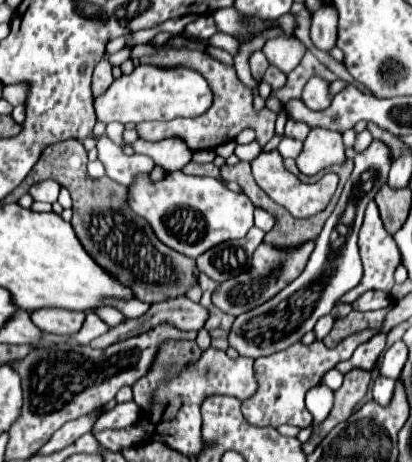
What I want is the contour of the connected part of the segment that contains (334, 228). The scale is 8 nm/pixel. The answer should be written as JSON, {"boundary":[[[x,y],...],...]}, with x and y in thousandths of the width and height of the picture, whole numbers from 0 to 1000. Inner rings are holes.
{"boundary":[[[903,303],[903,312],[879,329],[840,320],[837,333],[859,351],[854,381],[840,394],[811,459],[801,463],[777,511],[767,515],[767,537],[738,589],[694,623],[684,623],[665,645],[655,645],[650,654],[641,654],[636,662],[607,675],[583,680],[568,693],[553,723],[553,745],[568,758],[578,758],[583,771],[602,771],[602,775],[655,771],[728,740],[728,732],[762,710],[772,688],[801,680],[811,658],[845,628],[869,619],[869,610],[879,606],[879,567],[869,550],[869,498],[879,489],[888,442],[908,433],[913,416],[937,398],[947,351],[956,351],[956,342],[947,320],[927,303]]]}

